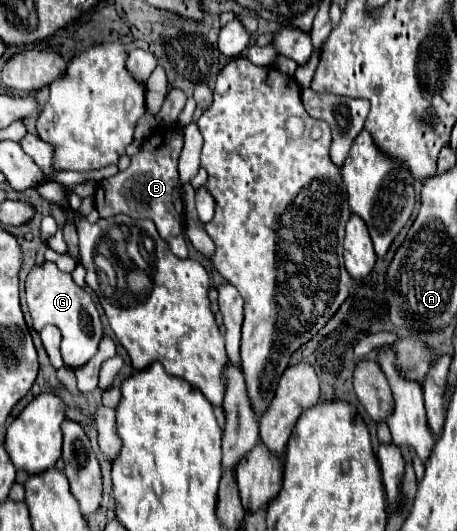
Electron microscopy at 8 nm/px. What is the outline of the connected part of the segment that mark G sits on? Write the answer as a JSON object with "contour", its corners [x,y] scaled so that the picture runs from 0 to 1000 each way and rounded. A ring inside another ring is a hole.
{"contour":[[[92,495],[74,499],[57,525],[57,563],[79,623],[96,620],[101,612],[123,612],[136,623],[131,661],[140,687],[149,695],[166,695],[193,684],[223,638],[223,608],[201,559],[171,540],[149,514],[131,514],[131,507],[123,507],[114,495]]]}

